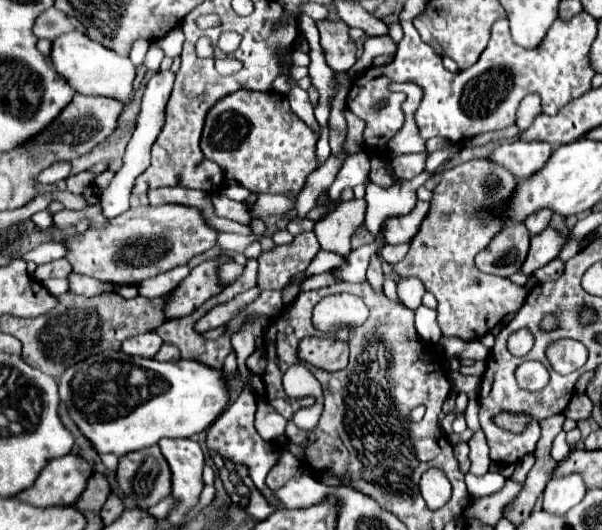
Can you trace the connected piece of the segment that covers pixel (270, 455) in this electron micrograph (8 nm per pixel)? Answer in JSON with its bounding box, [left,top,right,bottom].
[206,383,284,510]

